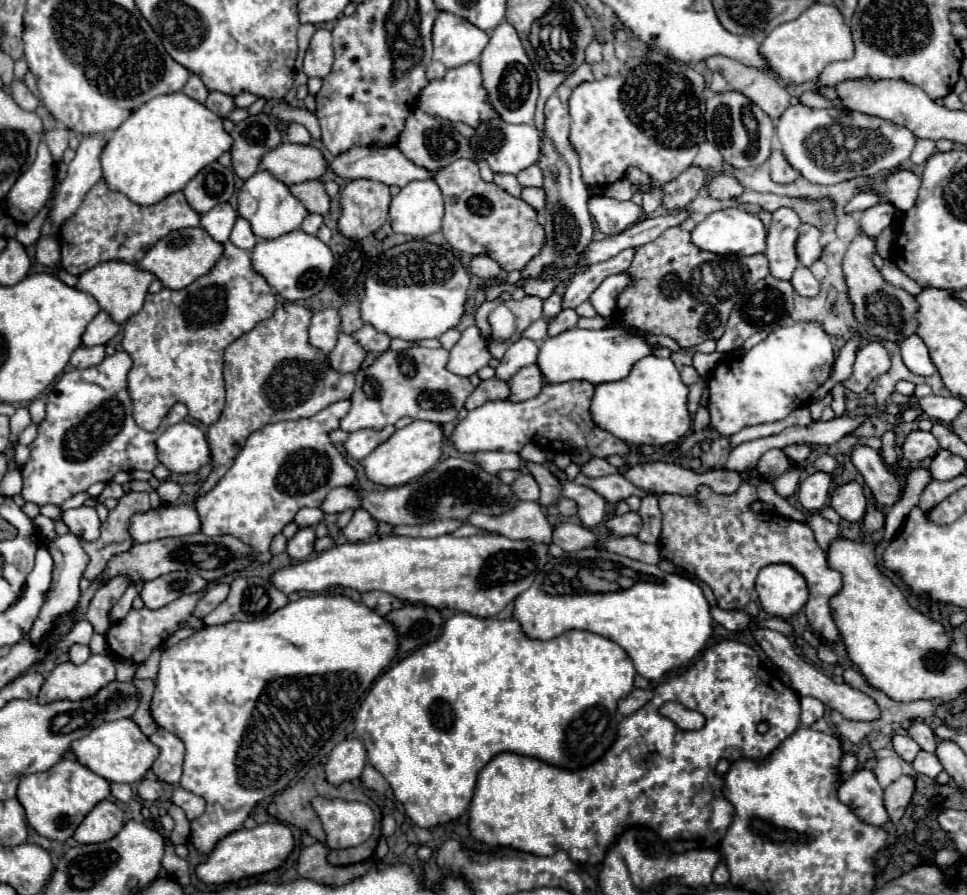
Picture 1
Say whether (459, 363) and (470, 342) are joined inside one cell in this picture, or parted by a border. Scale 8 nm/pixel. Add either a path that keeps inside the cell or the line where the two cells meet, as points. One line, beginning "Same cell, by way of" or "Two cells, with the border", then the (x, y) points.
Same cell, by way of (466, 354)

